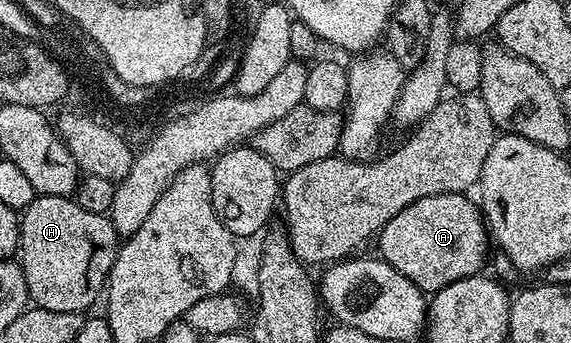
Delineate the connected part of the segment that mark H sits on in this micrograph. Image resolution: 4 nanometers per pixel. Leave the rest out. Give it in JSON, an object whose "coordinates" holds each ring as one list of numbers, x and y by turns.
{"coordinates":[[36,195,31,201,31,205,27,205,24,211,20,212,19,215,19,262,25,274,30,300,32,300,36,306,42,307,43,309,51,309,59,313,67,313,68,311,88,312,88,307,91,306,100,295,102,298,103,292,106,290,113,263,117,260,118,246,119,236,112,227,112,221,109,219,108,214,87,213,87,209,80,207,76,198,68,195]]}

